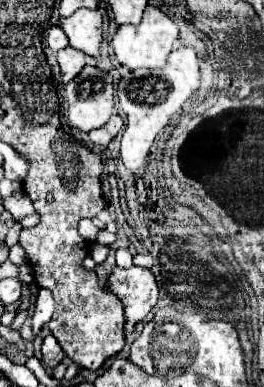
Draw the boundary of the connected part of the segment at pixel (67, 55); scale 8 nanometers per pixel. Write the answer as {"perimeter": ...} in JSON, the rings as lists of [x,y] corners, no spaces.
{"perimeter":[[[72,47],[58,51],[56,57],[58,57],[58,65],[60,65],[60,71],[62,71],[64,83],[70,83],[82,71],[82,67],[86,63],[86,55],[82,51],[72,49]]]}

